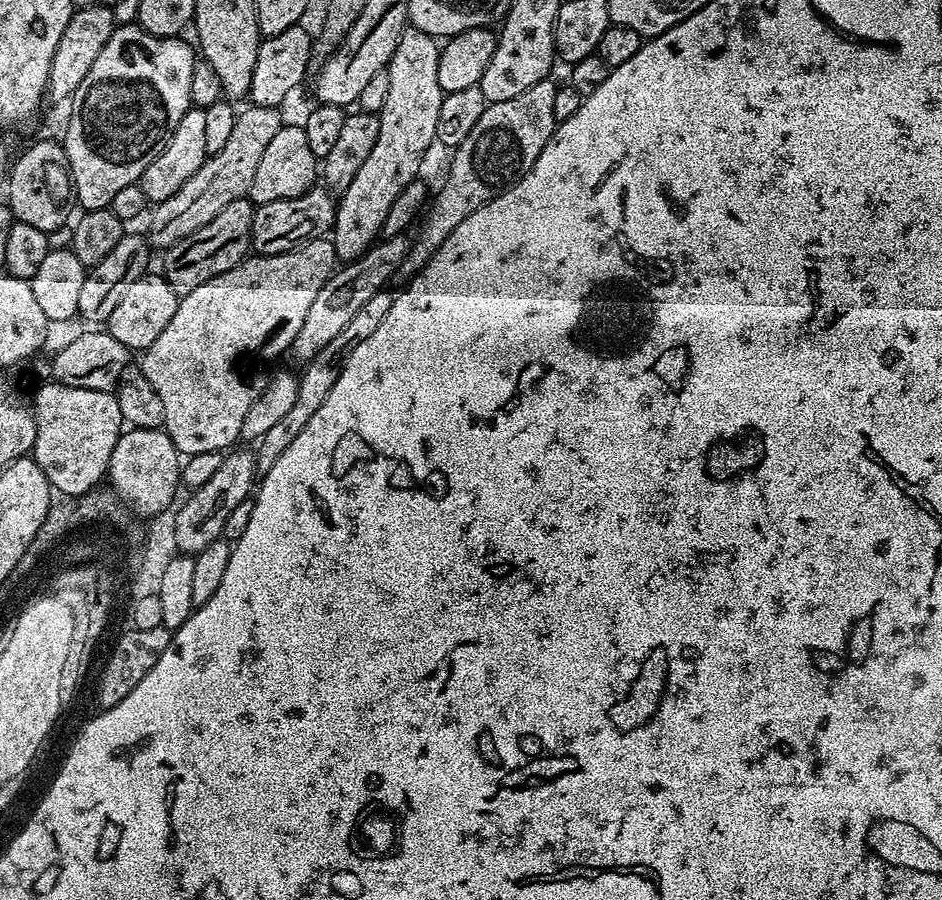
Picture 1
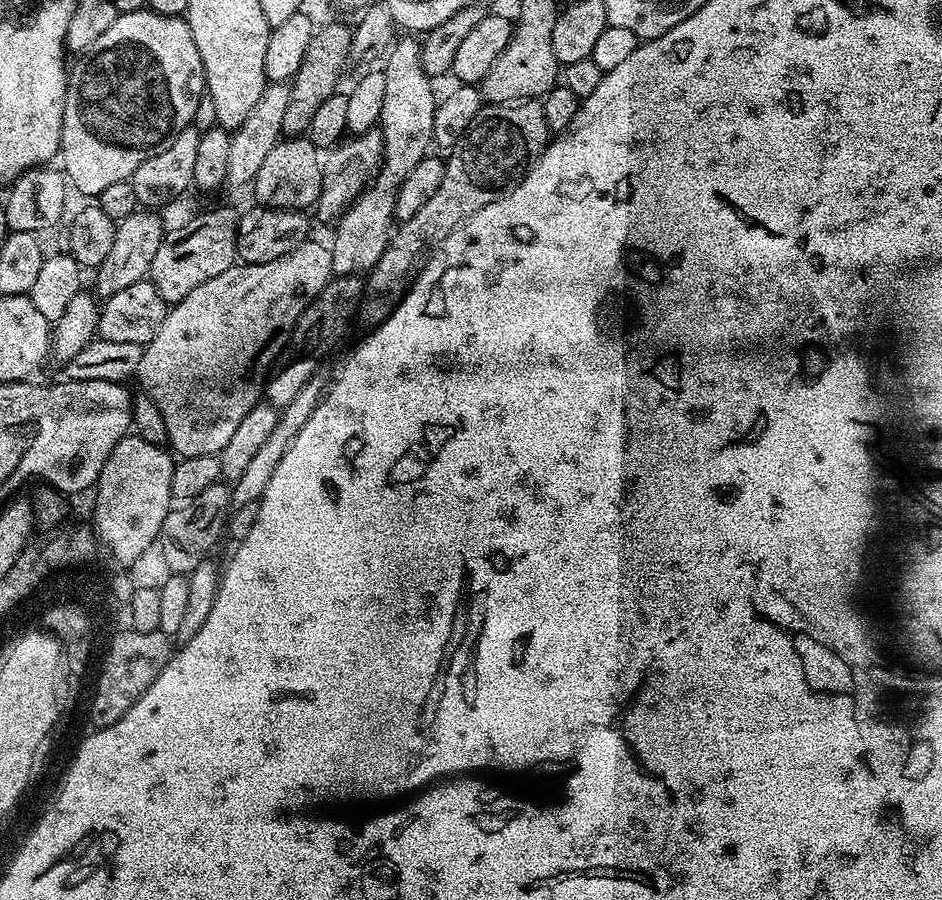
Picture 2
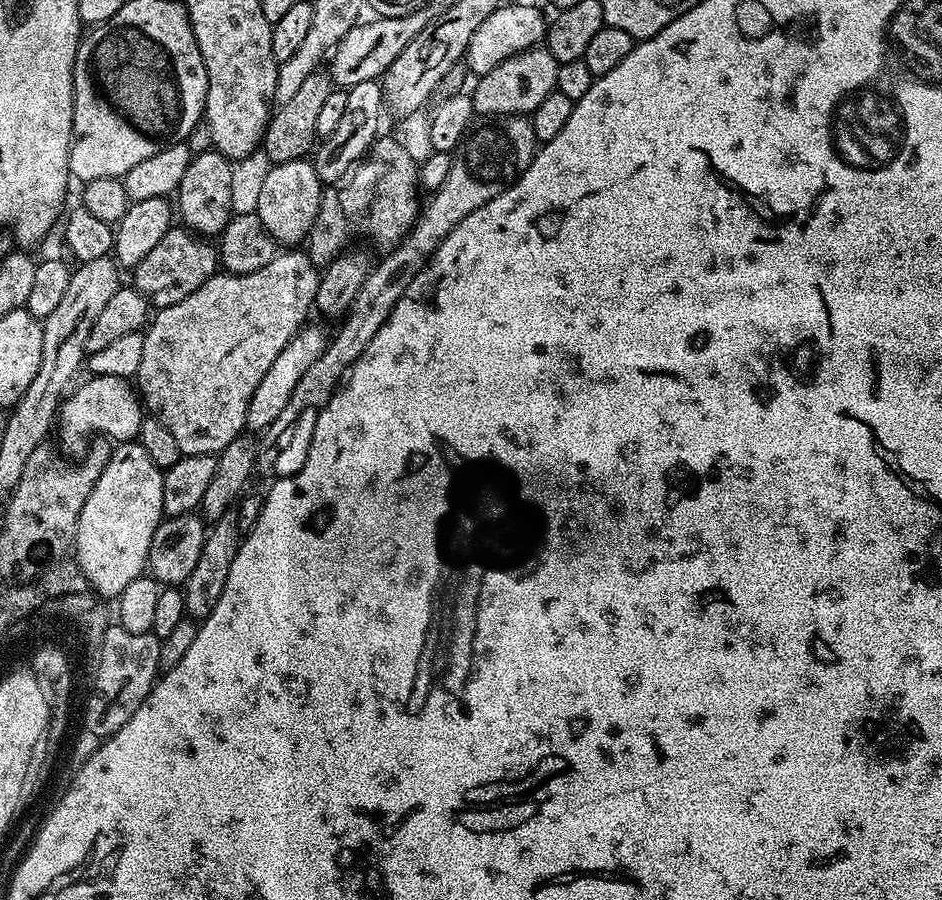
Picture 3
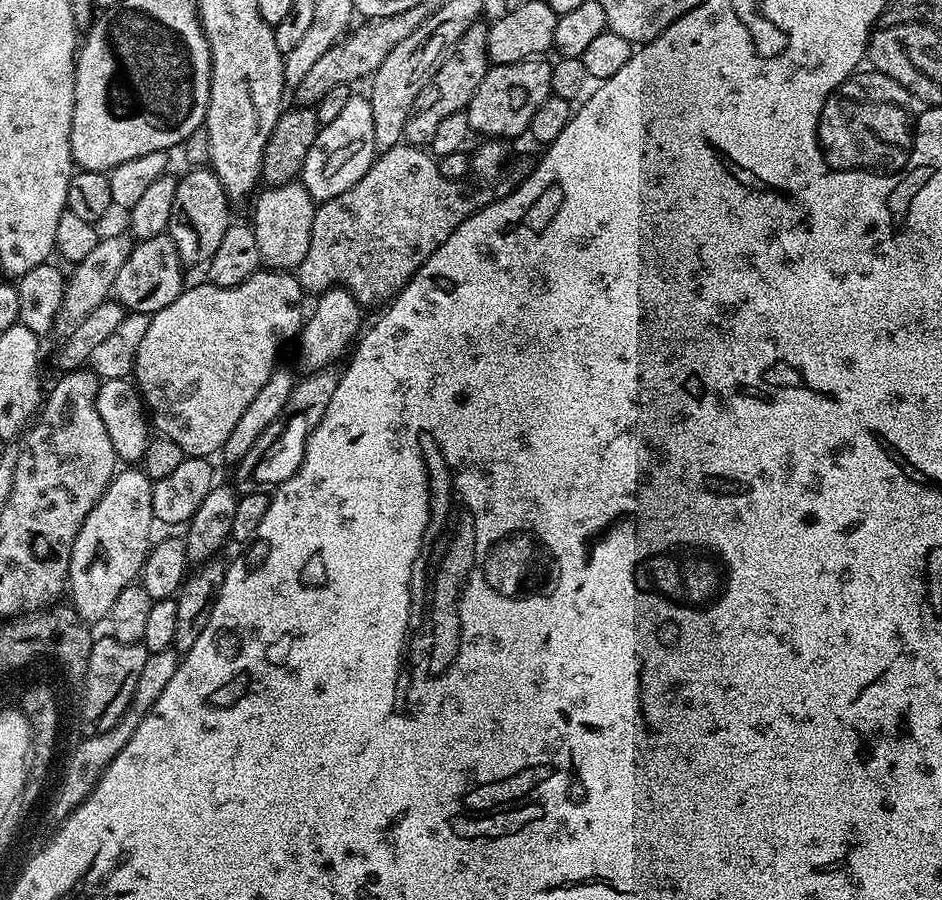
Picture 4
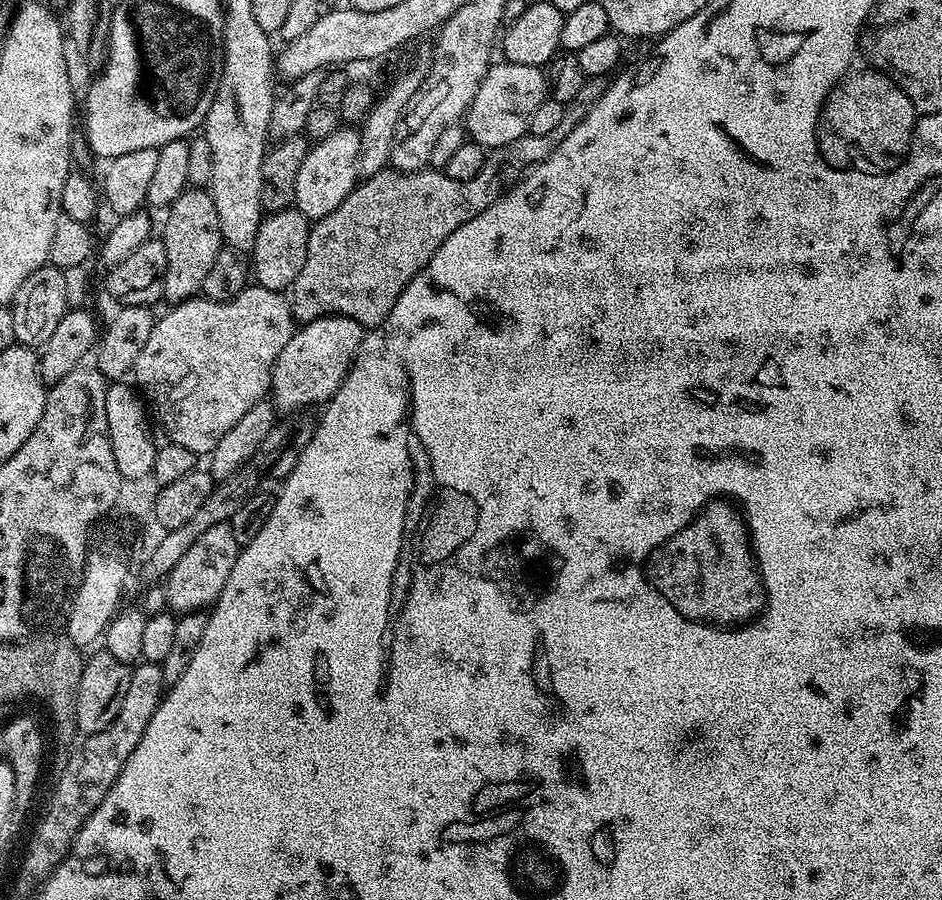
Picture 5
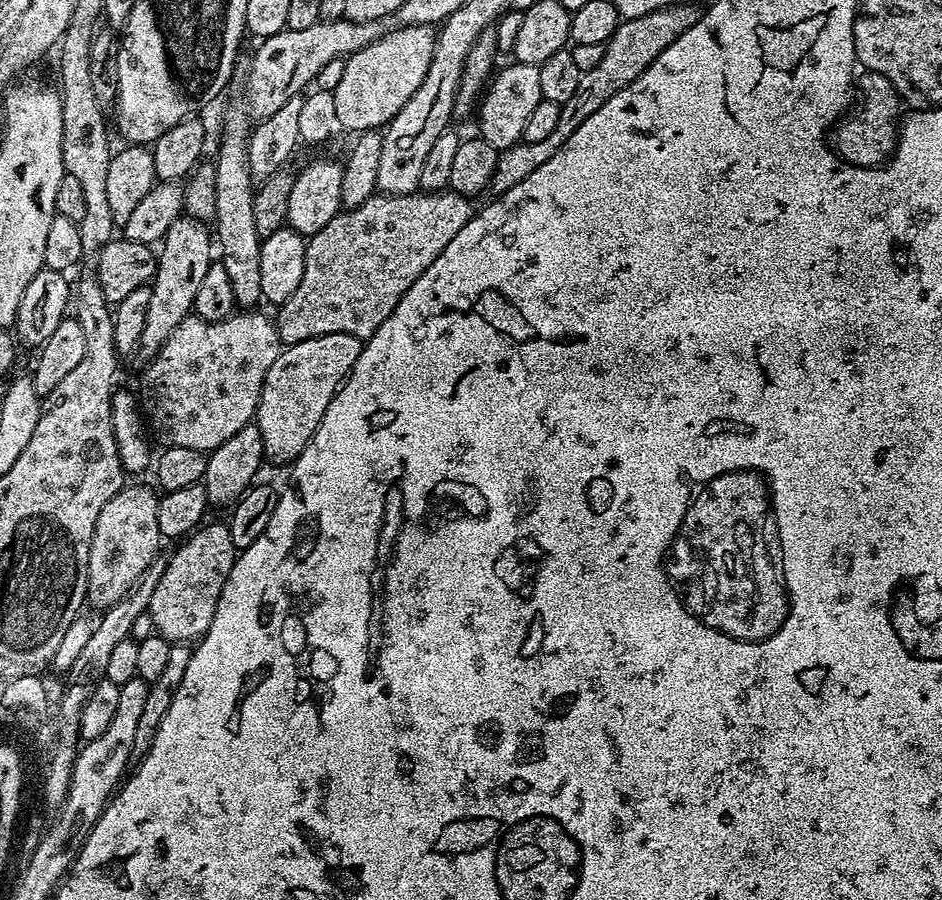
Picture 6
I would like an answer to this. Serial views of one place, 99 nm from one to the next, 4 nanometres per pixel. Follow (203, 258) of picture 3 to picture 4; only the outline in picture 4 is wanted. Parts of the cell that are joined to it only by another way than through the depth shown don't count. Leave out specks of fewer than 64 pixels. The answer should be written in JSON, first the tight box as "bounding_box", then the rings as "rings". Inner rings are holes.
{"bounding_box":[112,234,186,313],"rings":[[[166,234],[146,238],[133,243],[130,258],[118,270],[118,278],[114,278],[112,296],[128,312],[154,313],[170,306],[174,298],[178,298],[186,287],[184,281],[186,265],[178,254],[178,246]]]}

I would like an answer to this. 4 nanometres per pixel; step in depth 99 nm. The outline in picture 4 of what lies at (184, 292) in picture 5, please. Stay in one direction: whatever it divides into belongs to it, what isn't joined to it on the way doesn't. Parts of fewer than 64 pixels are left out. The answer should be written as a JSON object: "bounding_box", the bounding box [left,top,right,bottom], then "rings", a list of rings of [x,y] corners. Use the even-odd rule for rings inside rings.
{"bounding_box":[166,167,230,265],"rings":[[[189,167],[188,173],[176,181],[174,194],[174,210],[170,210],[170,222],[166,235],[178,246],[178,254],[185,265],[207,265],[208,259],[218,250],[222,242],[222,234],[226,234],[230,217],[228,207],[230,201],[222,182],[211,167]]]}

